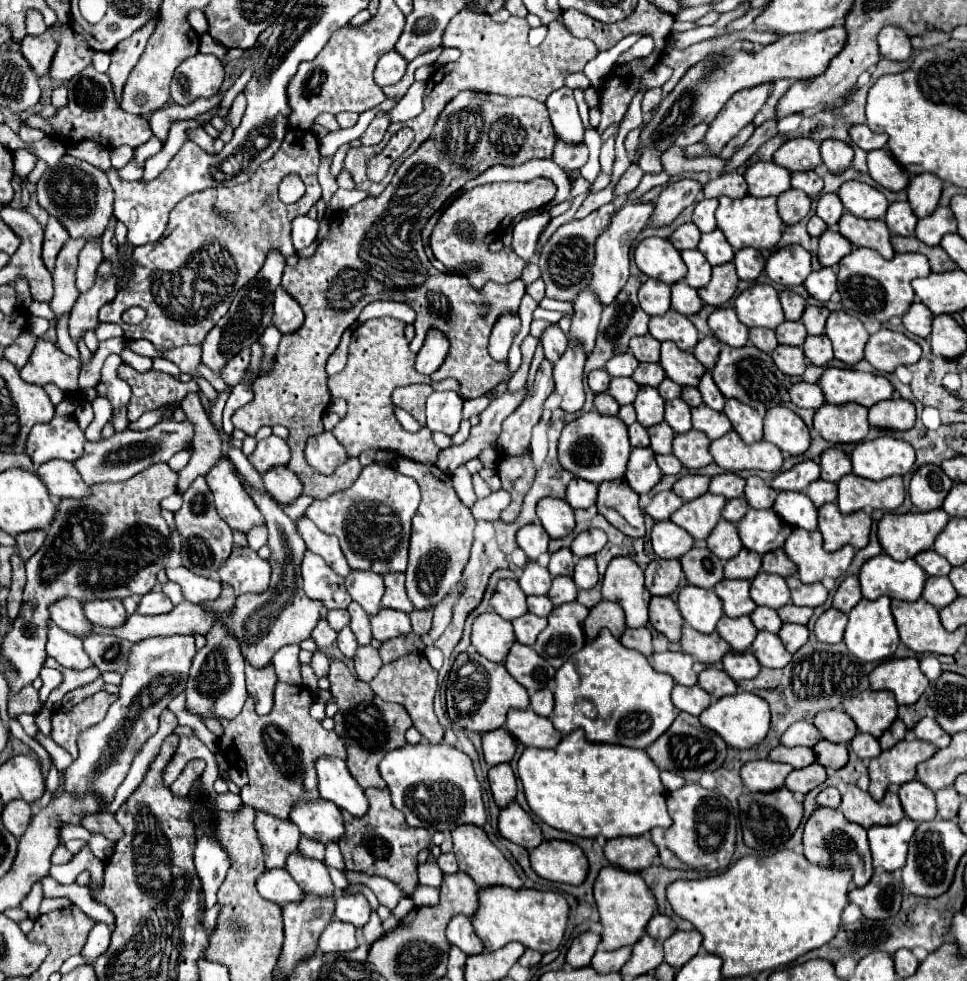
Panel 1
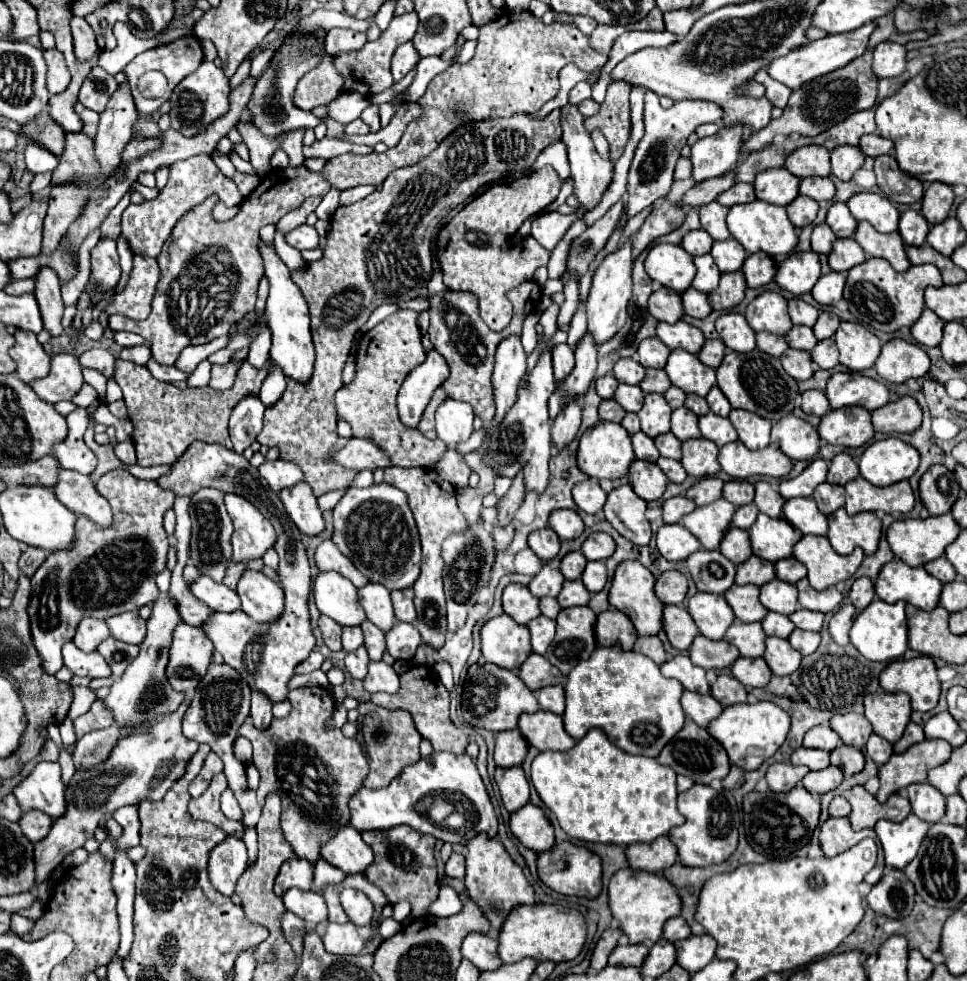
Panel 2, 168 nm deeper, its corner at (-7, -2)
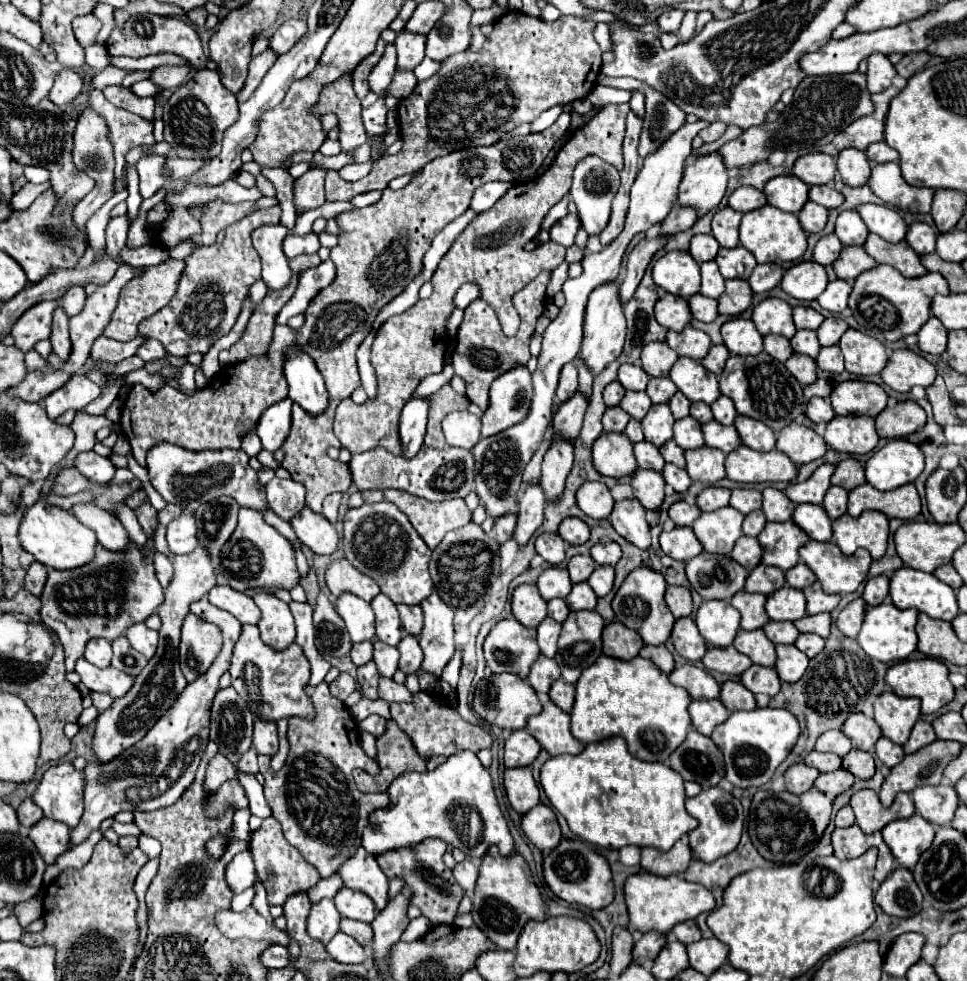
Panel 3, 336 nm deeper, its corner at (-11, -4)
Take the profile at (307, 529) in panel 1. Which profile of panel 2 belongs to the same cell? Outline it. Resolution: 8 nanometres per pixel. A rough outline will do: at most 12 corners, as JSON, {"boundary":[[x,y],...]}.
{"boundary":[[331,540],[315,550],[319,570],[335,570],[357,588],[369,580]]}

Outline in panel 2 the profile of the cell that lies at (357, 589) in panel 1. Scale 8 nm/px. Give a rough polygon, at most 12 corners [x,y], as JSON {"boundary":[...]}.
{"boundary":[[369,582],[359,588],[367,618],[383,632],[395,624],[391,592]]}

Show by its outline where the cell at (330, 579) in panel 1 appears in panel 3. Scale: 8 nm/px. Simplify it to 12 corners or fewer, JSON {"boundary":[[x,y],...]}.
{"boundary":[[351,594],[335,608],[353,644],[375,636],[371,604]]}

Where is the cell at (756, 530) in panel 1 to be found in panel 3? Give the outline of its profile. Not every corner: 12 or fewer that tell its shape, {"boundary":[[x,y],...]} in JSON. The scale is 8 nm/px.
{"boundary":[[787,522],[757,536],[763,564],[789,570],[809,536]]}

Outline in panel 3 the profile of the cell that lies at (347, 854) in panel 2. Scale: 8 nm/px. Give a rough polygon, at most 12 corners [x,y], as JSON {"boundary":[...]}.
{"boundary":[[363,848],[343,864],[345,886],[365,892],[377,912],[389,902],[387,876]]}

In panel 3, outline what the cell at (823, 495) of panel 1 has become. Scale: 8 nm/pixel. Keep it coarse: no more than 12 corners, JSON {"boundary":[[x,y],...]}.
{"boundary":[[831,486],[823,508],[831,520],[847,512],[847,490]]}

